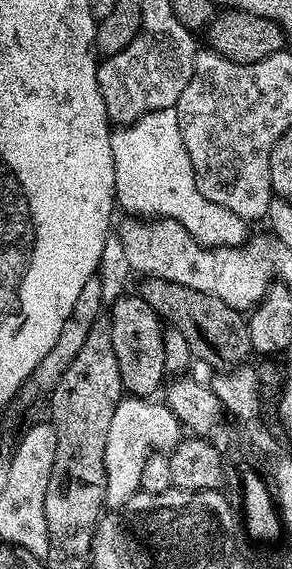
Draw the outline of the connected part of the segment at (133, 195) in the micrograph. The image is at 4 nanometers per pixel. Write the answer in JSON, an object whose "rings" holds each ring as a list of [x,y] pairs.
{"rings":[[[177,107],[148,112],[131,124],[115,127],[110,133],[110,141],[116,174],[114,198],[121,211],[123,208],[130,212],[126,214],[134,218],[161,218],[180,222],[180,226],[184,226],[184,230],[188,230],[194,240],[208,248],[237,248],[245,245],[248,239],[247,221],[232,214],[232,210],[224,210],[224,206],[216,206],[216,202],[208,202],[208,198],[204,198],[196,186],[192,162],[180,134]]]}

